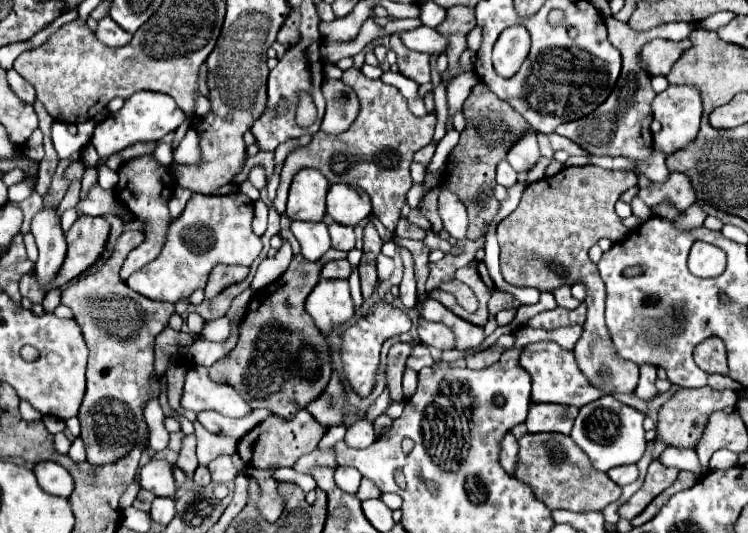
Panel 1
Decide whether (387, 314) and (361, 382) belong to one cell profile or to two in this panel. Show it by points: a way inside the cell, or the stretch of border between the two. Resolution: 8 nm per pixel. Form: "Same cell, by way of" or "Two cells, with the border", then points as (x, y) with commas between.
Same cell, by way of (365, 348), (361, 379)

